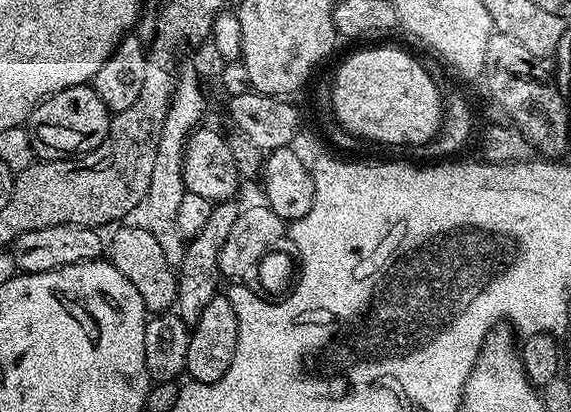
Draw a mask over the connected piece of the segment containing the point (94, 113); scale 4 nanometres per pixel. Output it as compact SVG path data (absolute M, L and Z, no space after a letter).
M82 83L76 87L65 89L56 95L50 95L36 105L25 124L27 135L31 138L31 150L40 160L66 159L76 155L84 155L109 133L112 112L108 111L105 101L97 97L94 86Z

